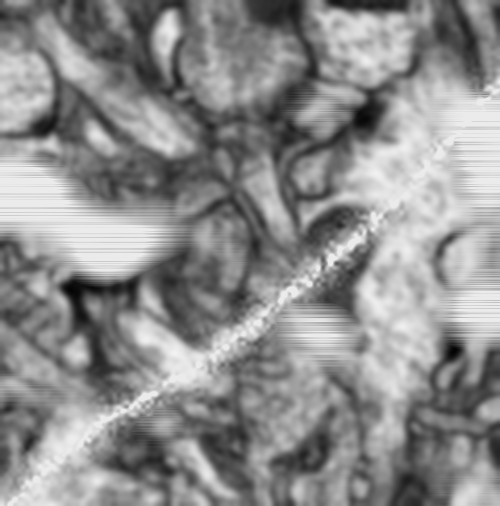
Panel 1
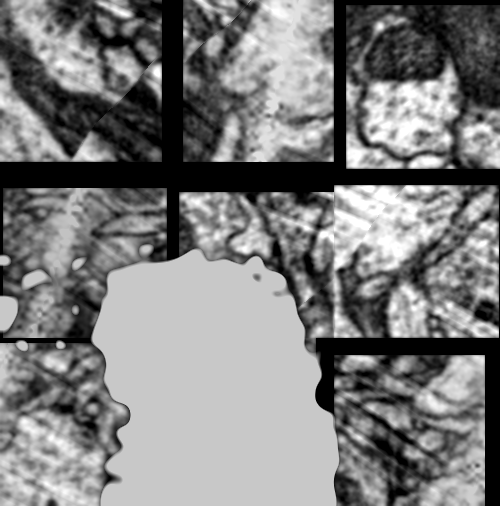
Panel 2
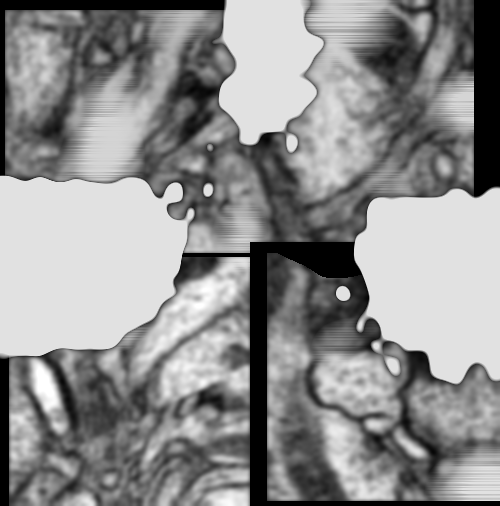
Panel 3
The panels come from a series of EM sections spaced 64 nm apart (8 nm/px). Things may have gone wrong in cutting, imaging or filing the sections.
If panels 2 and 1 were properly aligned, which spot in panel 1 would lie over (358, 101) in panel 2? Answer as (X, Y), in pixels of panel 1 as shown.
(416, 30)

